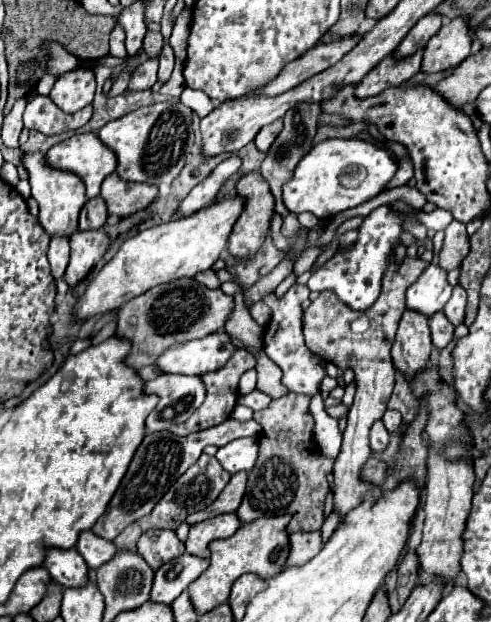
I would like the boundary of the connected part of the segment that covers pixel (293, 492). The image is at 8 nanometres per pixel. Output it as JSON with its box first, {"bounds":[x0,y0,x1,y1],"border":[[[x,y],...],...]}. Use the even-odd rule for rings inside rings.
{"bounds":[238,393,334,531],"border":[[[288,393],[280,399],[272,399],[272,403],[254,413],[254,421],[262,425],[260,435],[260,451],[256,465],[248,473],[246,493],[242,505],[238,507],[238,517],[242,523],[250,523],[258,517],[284,515],[290,513],[292,521],[288,531],[318,531],[322,527],[322,507],[328,495],[328,475],[332,473],[334,459],[324,457],[318,447],[300,447],[296,443],[314,443],[312,429],[314,419],[308,413],[310,397]],[[324,475],[324,481],[322,481]]]}

